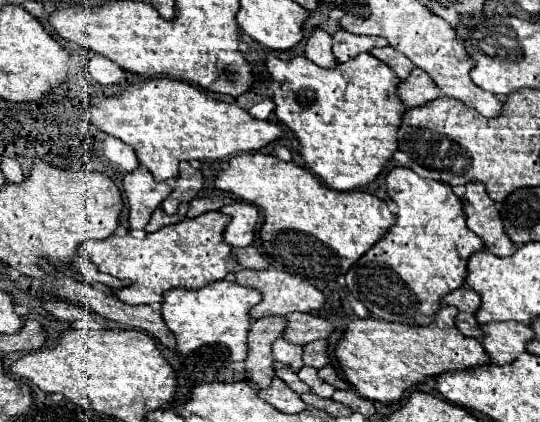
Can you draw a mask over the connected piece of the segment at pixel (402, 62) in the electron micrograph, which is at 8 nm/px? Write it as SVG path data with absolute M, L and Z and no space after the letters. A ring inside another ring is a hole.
M391 46L375 48L375 50L371 50L371 54L373 54L375 58L379 58L381 62L389 64L391 68L395 68L397 76L403 78L403 80L405 80L405 78L411 74L411 70L415 68L415 64L411 64L411 60L409 60L405 54L401 54L399 50L395 50L395 48L391 48Z

